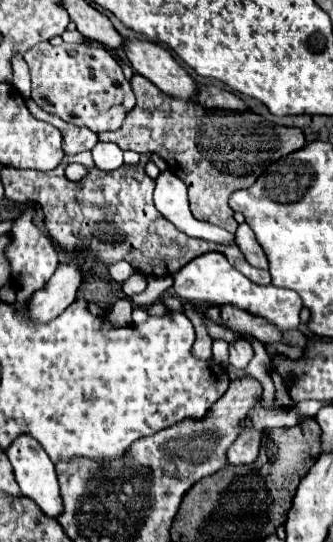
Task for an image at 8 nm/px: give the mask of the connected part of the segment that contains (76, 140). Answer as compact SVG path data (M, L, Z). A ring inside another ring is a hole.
M133 73L131 77L131 87L137 95L137 105L127 115L121 129L113 133L95 135L89 129L65 123L63 119L39 109L39 105L33 99L27 99L27 109L37 119L47 121L61 131L63 151L67 155L91 149L97 143L97 137L99 141L119 145L123 151L161 155L167 161L171 173L175 173L187 185L193 217L223 227L229 233L235 233L237 229L233 209L229 207L229 195L233 191L251 187L267 165L281 157L287 157L293 151L303 149L307 143L301 129L273 125L251 111L227 113L205 109L197 101L183 101L179 97L165 95L149 79L143 79L143 75L137 73Z

